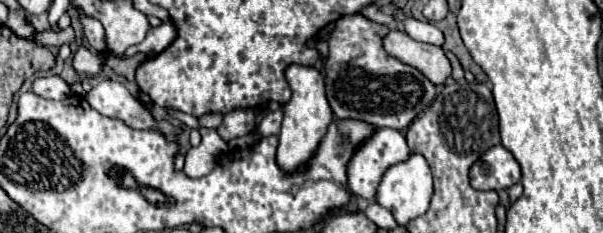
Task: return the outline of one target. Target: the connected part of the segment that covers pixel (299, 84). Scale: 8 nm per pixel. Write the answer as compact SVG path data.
M293 63L285 67L285 79L291 87L291 99L283 105L277 163L279 167L283 167L283 171L297 171L315 153L315 147L319 145L319 139L323 139L323 135L327 133L333 115L325 97L325 83L319 69Z

